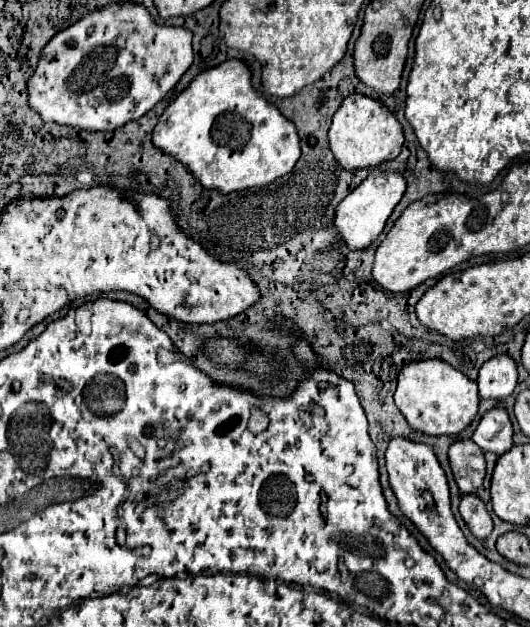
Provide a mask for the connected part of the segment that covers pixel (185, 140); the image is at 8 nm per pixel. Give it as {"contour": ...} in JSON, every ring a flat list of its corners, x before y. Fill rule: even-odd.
{"contour":[[240,60,222,62,220,66,198,74,160,116,152,132,152,144,186,166,194,174,194,178,200,180,202,188,218,190,220,194,266,186,286,176,300,158,296,126,286,120,276,106,268,104,260,94,256,94,250,84,250,70]]}

